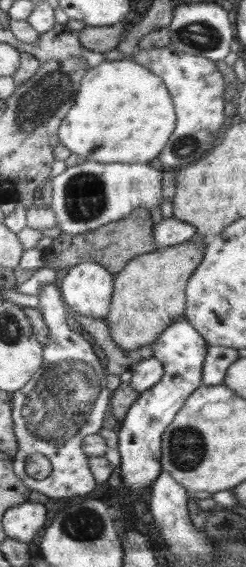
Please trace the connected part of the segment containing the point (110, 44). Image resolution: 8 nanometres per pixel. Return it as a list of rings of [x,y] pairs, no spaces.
[[[129,21],[119,22],[110,26],[86,26],[82,31],[78,32],[78,39],[80,40],[82,47],[85,47],[88,50],[100,53],[110,51],[111,49],[116,48],[121,42],[120,37],[122,37],[122,31],[124,31],[124,22]]]

